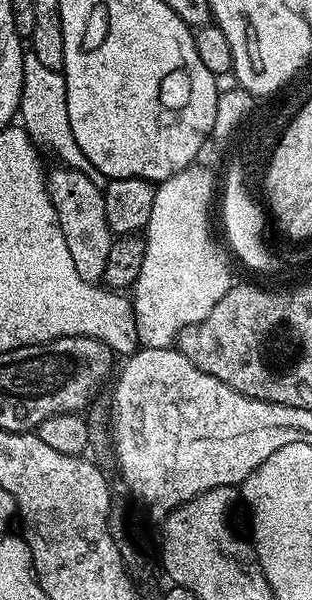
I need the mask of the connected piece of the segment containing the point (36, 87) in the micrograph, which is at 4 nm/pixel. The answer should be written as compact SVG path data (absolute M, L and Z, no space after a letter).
M33 53L27 54L22 61L24 81L22 96L18 106L21 126L25 127L35 144L47 147L52 154L58 155L57 162L77 171L93 176L94 166L80 153L80 145L76 145L76 137L72 137L72 125L68 125L68 101L66 100L66 77L61 71L48 69L41 61L36 61Z

